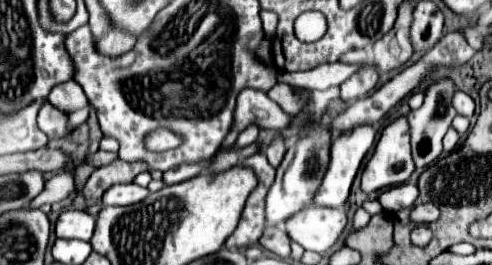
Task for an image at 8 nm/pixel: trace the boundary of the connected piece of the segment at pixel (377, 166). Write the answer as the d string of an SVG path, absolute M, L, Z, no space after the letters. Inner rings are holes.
M397 117L391 121L383 133L369 163L363 169L361 187L365 193L373 193L381 187L391 187L407 181L415 171L411 157L411 133L407 117Z

